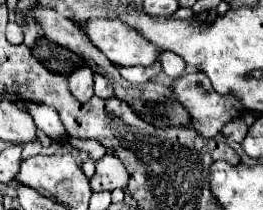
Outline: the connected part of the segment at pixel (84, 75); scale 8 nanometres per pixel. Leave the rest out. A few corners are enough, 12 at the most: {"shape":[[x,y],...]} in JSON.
{"shape":[[75,69],[69,89],[77,101],[93,97],[93,71]]}

